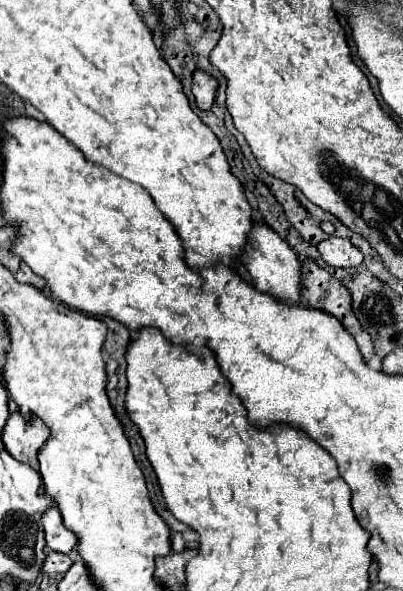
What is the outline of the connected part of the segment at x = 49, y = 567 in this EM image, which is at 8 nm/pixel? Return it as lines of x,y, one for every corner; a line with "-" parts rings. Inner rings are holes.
49,551
45,561
43,561
43,571
45,573
67,573
71,567
71,557
65,553
57,553
57,551

